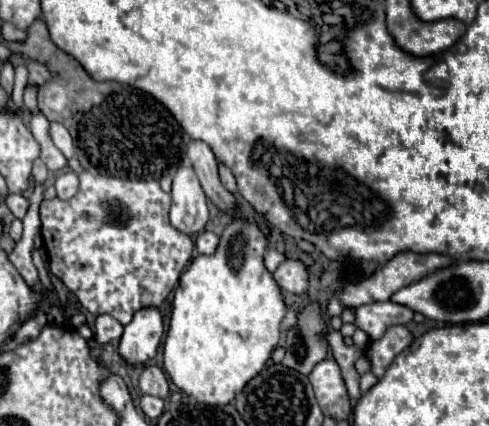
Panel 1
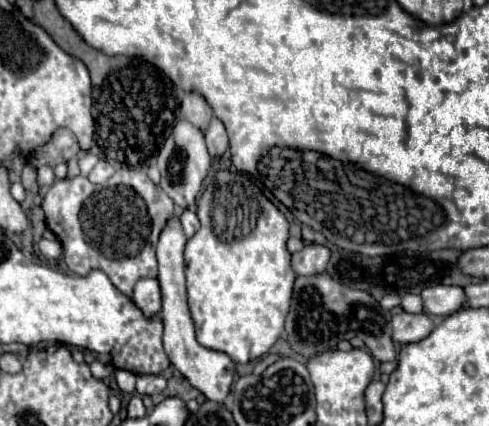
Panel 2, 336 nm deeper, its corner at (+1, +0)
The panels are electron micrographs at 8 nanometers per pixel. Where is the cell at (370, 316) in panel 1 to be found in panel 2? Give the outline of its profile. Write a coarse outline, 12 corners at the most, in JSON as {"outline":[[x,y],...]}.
{"outline":[[427,314],[393,316],[393,340],[411,344],[433,330]]}

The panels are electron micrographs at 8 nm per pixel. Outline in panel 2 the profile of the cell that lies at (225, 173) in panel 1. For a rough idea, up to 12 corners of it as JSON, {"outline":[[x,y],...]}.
{"outline":[[211,120],[205,140],[213,158],[229,148],[225,126]]}

